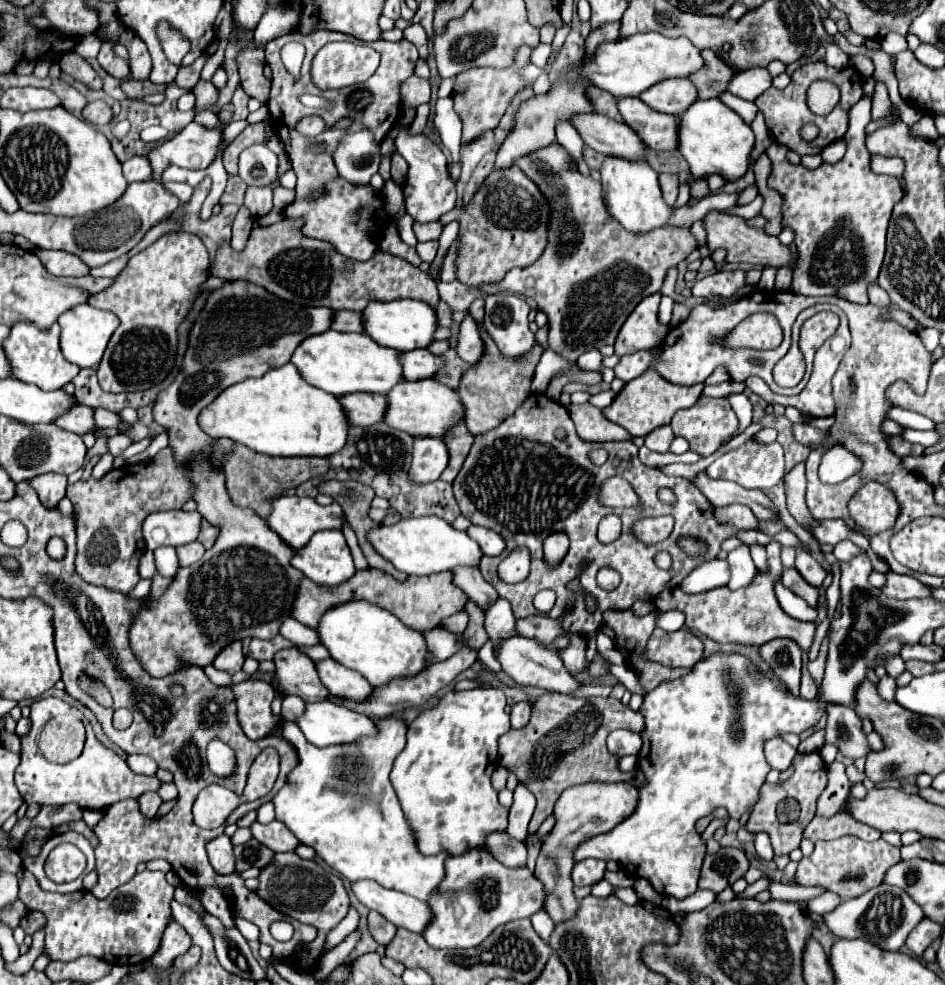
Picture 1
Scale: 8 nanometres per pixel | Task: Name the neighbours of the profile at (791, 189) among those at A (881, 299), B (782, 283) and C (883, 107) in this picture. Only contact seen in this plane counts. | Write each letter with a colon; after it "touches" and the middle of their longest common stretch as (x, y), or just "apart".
A: touches (867, 289)
B: touches (791, 279)
C: touches (870, 110)

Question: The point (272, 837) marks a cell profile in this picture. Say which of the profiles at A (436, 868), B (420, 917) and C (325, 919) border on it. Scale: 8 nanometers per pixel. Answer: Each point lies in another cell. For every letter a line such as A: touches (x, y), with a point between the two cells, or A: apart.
A: touches (289, 830)
B: apart
C: touches (285, 851)

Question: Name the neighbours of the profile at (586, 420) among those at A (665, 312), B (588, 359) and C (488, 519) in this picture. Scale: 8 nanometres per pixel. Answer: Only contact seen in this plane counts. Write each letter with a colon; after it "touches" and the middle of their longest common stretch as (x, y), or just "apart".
A: apart
B: apart
C: touches (596, 441)

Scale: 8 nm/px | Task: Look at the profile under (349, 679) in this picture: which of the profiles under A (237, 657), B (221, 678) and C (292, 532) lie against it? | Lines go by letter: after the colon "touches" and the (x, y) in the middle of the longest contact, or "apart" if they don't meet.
A: apart
B: apart
C: apart

